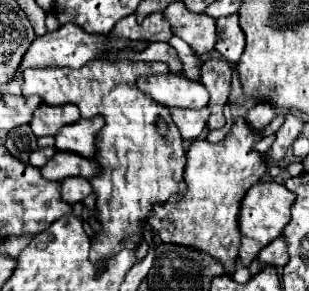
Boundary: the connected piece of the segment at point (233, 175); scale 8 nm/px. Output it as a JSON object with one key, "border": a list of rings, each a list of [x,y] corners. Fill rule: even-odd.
{"border":[[[243,119],[231,127],[219,143],[209,141],[193,141],[187,151],[187,165],[185,165],[185,183],[187,193],[183,197],[173,197],[169,203],[159,205],[153,211],[151,227],[159,235],[161,243],[173,243],[197,249],[199,253],[209,253],[213,259],[221,261],[225,267],[225,275],[235,273],[235,261],[239,251],[239,205],[245,197],[247,189],[259,183],[259,179],[267,171],[267,163],[263,155],[253,153],[253,143],[261,139],[259,133],[249,129]]]}

